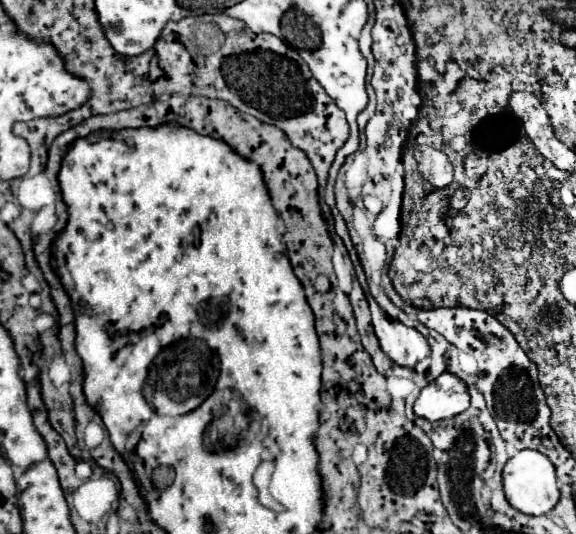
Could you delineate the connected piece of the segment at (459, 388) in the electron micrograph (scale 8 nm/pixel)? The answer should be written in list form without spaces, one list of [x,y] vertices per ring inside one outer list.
[[[442,373],[420,391],[414,413],[428,421],[440,421],[466,411],[468,405],[470,393],[466,383],[452,373]]]

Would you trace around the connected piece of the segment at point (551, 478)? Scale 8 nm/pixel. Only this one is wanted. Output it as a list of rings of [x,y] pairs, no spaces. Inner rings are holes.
[[[518,451],[512,459],[508,459],[502,471],[502,479],[508,503],[526,515],[546,515],[560,499],[560,489],[556,485],[556,469],[552,461],[540,451]]]

